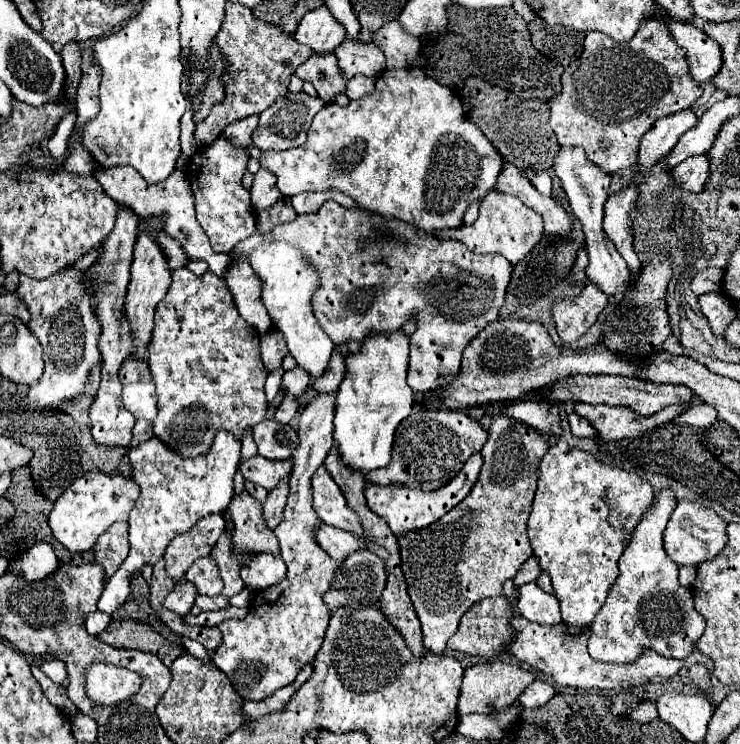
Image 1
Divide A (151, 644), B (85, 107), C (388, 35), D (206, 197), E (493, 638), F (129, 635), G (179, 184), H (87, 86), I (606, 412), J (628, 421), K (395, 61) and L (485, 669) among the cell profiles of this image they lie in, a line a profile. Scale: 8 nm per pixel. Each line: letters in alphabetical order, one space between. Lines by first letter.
A F
B H
C K
D
E
G
I J
L

